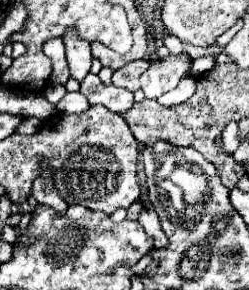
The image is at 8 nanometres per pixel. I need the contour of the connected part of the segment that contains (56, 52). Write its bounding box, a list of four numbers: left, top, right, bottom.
[44,38,70,84]

